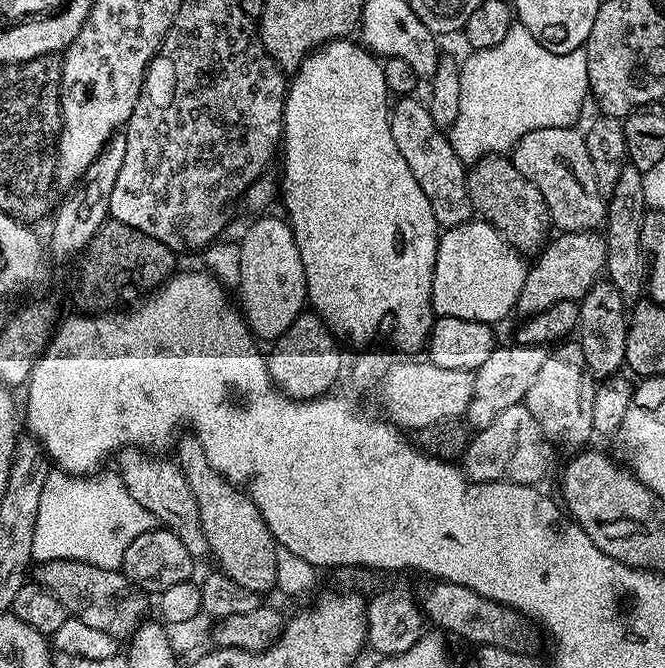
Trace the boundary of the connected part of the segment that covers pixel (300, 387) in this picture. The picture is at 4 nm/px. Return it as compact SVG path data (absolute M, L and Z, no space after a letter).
M311 310L299 313L288 321L288 328L275 337L272 353L267 353L268 373L272 383L292 400L316 400L326 396L337 387L340 371L345 371L346 360L340 357L341 345L333 336L331 328L320 316Z

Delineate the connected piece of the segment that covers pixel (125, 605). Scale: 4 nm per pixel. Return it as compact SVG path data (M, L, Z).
M58 560L37 563L30 576L40 587L58 598L71 619L81 620L86 626L102 630L121 642L131 637L145 619L144 611L150 608L149 597L117 569L100 569L82 561Z

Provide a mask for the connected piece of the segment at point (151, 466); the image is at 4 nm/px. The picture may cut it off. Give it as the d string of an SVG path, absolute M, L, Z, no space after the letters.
M131 446L119 453L120 469L118 475L124 486L128 488L131 498L153 515L165 529L173 532L189 550L193 558L209 555L206 536L202 534L202 526L198 518L198 504L194 502L194 494L186 482L186 478L180 473L179 463L159 464L151 460L149 453L137 450Z

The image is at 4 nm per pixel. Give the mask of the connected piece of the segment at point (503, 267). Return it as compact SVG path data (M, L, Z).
M471 218L462 225L445 228L436 247L432 311L436 316L457 316L495 325L495 320L515 309L529 267L529 261L482 219Z

